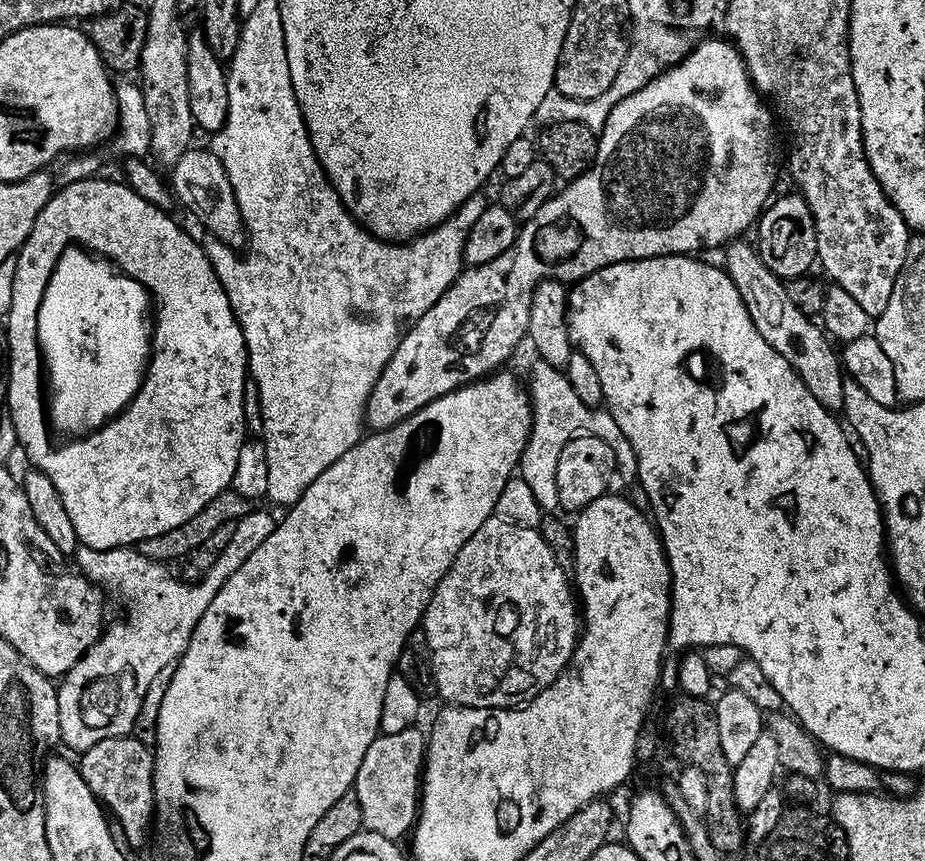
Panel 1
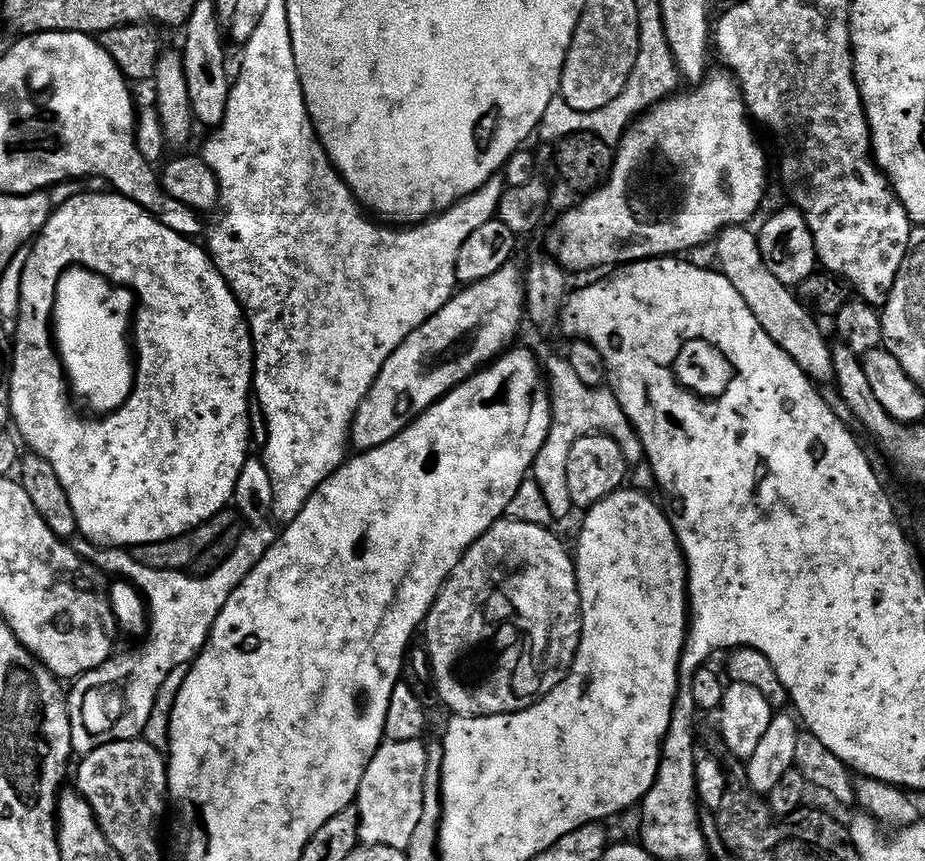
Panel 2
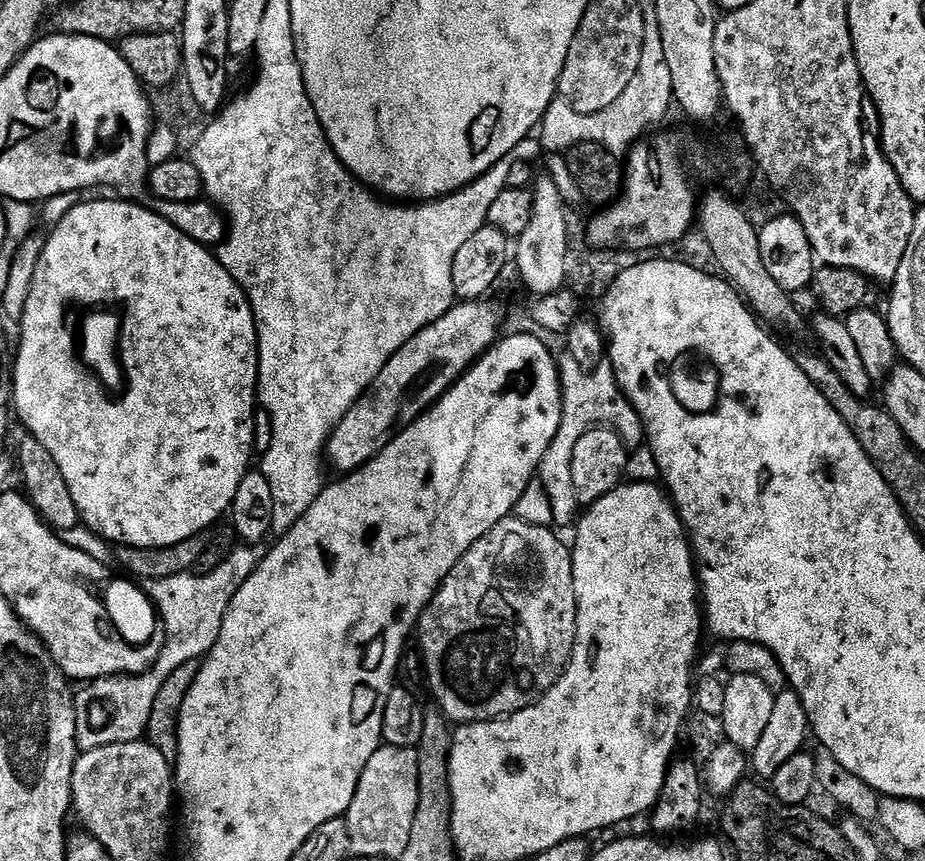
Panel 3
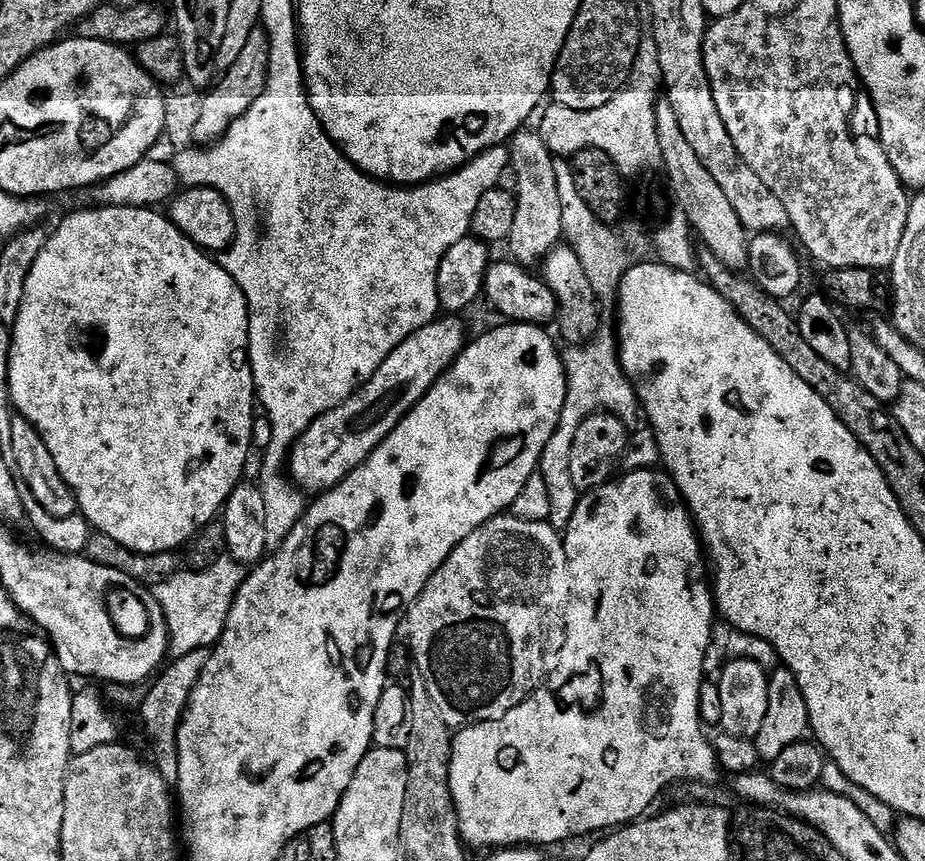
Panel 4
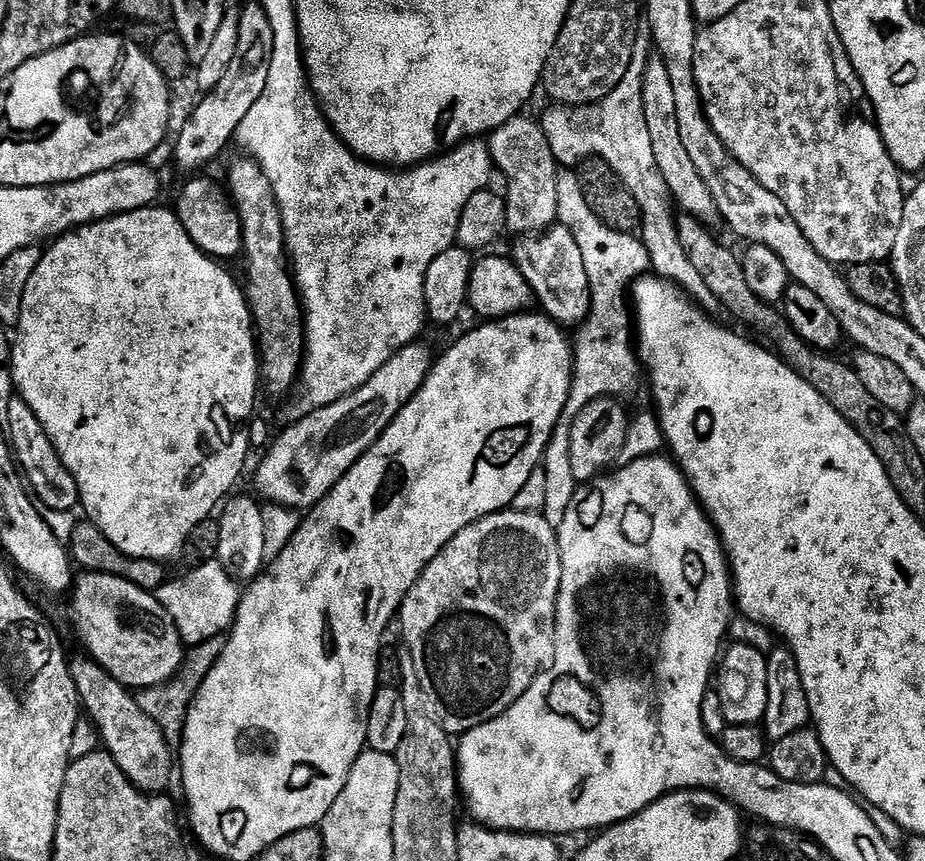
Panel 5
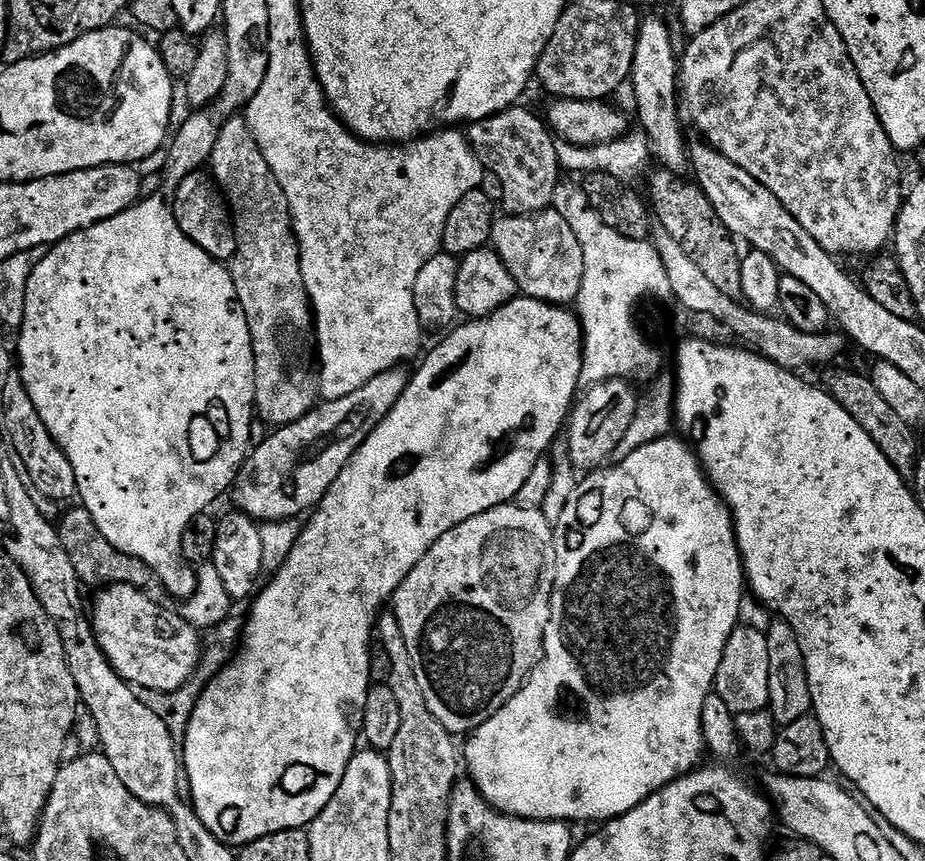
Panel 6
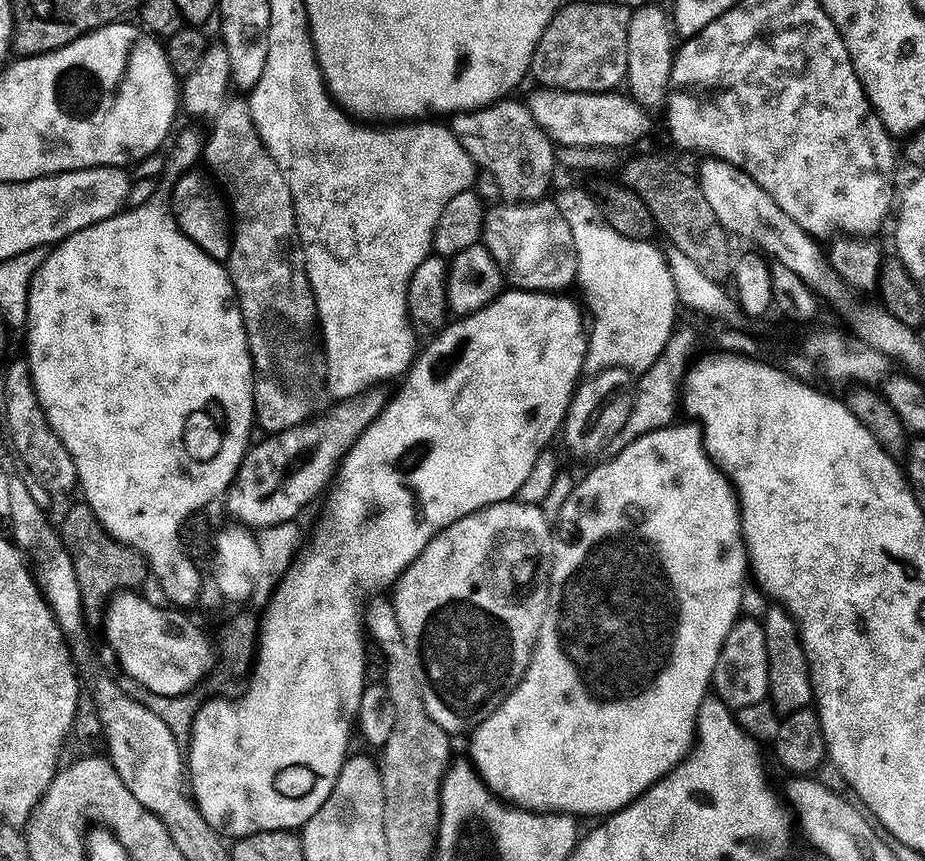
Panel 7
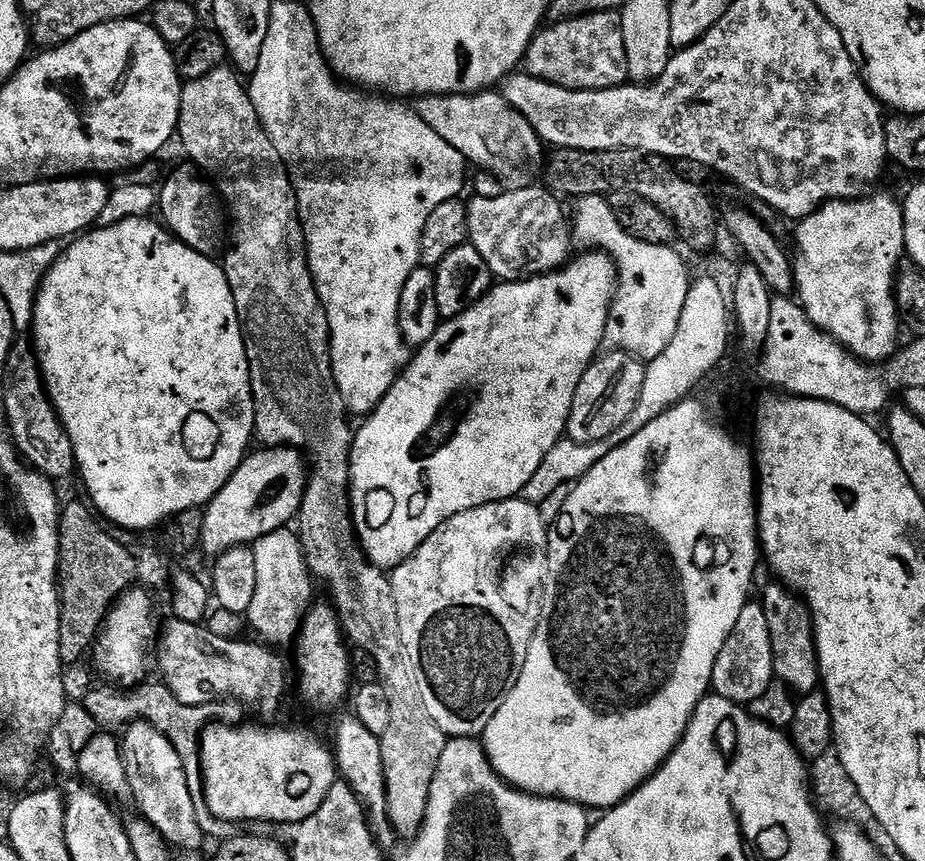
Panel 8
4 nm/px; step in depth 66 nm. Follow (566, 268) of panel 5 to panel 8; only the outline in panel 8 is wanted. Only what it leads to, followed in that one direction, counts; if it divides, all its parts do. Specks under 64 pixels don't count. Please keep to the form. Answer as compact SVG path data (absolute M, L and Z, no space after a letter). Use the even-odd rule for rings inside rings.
M544 186L513 192L505 190L498 198L473 195L467 201L468 239L482 254L497 281L511 282L545 276L548 272L559 272L569 263L573 255L574 232L570 227L569 213L568 216L564 213L559 202Z

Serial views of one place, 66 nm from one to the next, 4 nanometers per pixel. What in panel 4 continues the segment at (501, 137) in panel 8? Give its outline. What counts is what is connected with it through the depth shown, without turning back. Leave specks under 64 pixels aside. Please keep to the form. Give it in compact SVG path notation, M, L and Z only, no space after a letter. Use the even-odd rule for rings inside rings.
M521 130L510 141L510 164L518 174L518 188L514 193L516 209L514 210L514 230L510 230L506 247L512 251L511 259L525 268L539 265L561 243L564 234L562 222L562 202L558 199L558 178L554 174L554 157L552 151L542 142L539 131Z

